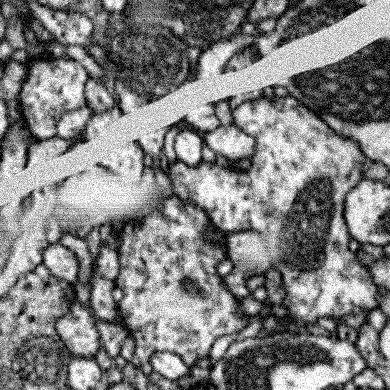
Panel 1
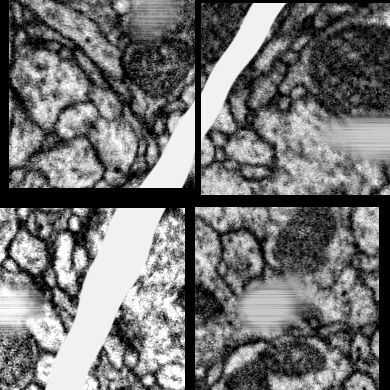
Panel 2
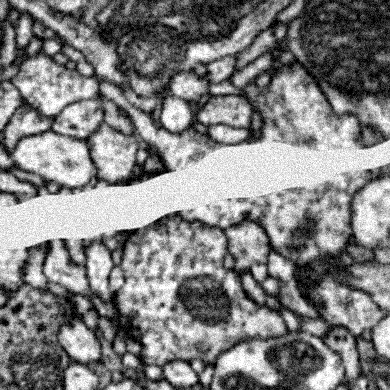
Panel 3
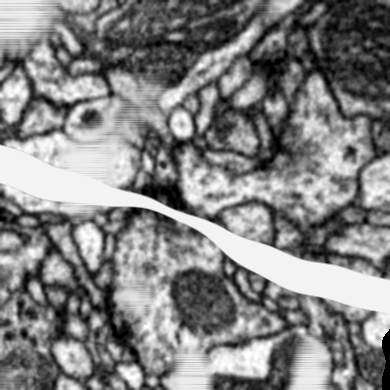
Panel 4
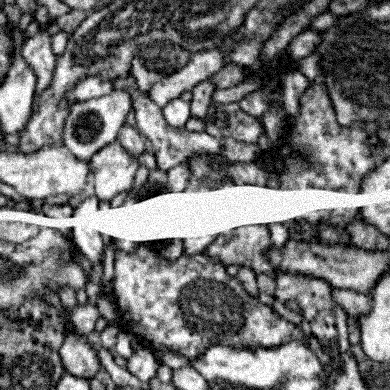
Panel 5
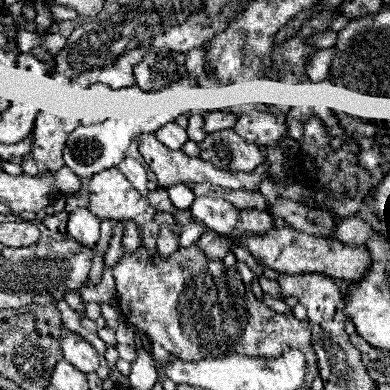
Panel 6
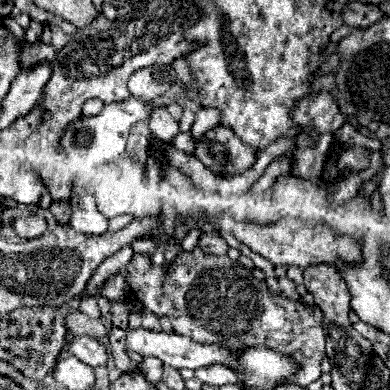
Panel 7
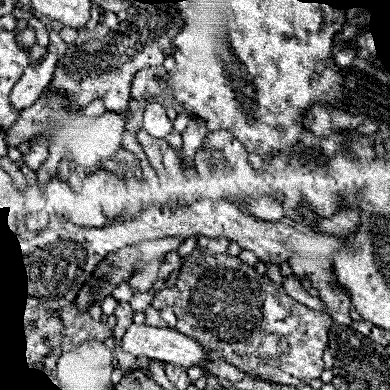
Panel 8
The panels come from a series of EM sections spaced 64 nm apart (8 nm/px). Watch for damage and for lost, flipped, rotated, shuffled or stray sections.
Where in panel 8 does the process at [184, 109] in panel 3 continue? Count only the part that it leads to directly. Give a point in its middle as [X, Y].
[157, 123]

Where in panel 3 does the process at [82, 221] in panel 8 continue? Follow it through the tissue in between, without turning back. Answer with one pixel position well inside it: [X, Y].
[100, 261]

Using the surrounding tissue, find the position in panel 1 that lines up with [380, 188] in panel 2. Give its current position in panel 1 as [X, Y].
[361, 186]

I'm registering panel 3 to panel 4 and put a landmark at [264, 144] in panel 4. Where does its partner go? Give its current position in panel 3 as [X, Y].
[256, 119]

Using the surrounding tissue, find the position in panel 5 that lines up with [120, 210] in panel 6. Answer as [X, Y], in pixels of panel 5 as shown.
[121, 192]

